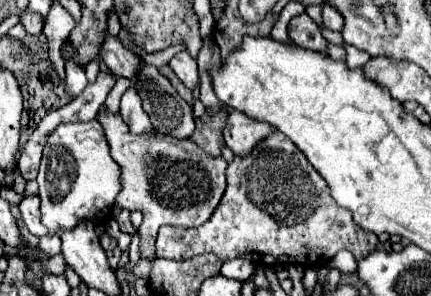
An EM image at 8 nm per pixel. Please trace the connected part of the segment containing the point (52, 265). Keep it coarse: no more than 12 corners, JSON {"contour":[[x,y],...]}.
{"contour":[[56,254],[44,264],[46,272],[64,274],[66,262],[62,254]]}

